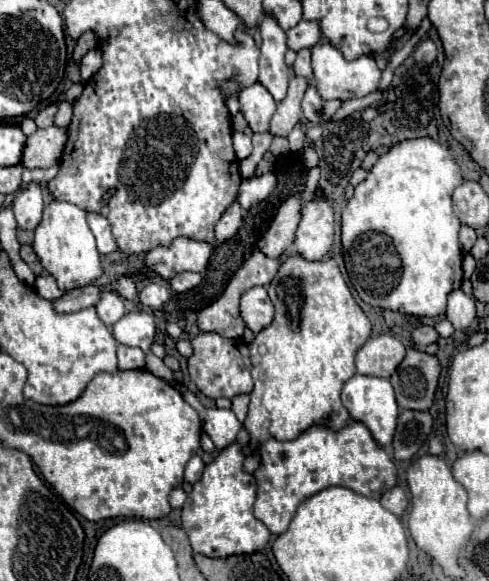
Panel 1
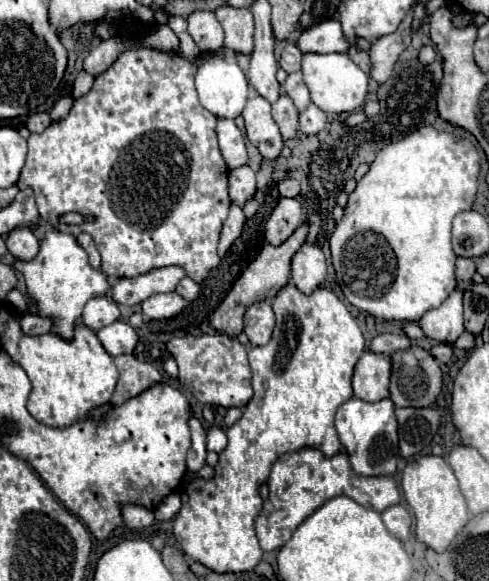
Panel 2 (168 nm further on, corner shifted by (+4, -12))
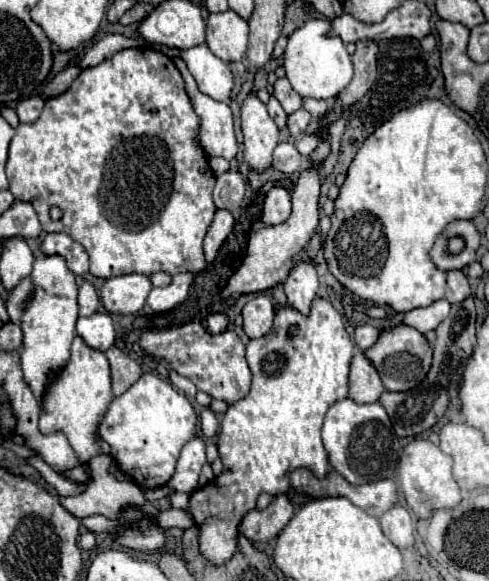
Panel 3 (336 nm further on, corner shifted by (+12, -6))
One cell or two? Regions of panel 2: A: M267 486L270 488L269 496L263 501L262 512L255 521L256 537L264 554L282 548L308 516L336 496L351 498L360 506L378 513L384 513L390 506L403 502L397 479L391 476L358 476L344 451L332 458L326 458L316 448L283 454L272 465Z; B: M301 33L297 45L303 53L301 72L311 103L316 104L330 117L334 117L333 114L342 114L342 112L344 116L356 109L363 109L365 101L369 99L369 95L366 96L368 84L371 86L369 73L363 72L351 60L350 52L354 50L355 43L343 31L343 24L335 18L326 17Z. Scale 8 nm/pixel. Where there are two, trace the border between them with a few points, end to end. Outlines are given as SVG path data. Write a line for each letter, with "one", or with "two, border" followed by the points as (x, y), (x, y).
A: one
B: two, border (303, 53), (307, 51), (317, 53), (349, 53)

